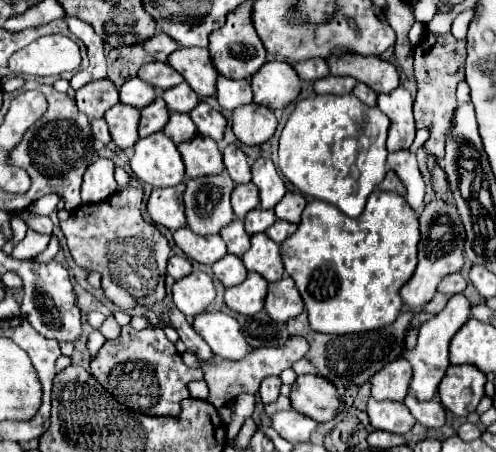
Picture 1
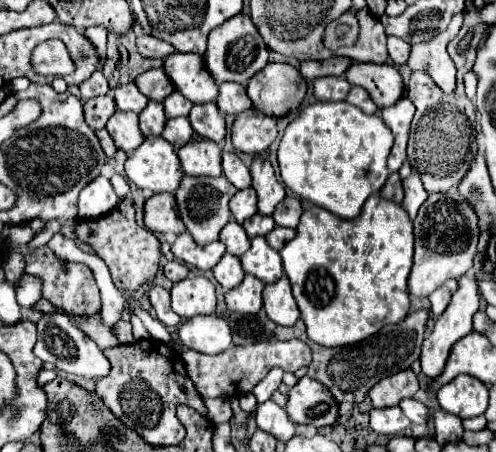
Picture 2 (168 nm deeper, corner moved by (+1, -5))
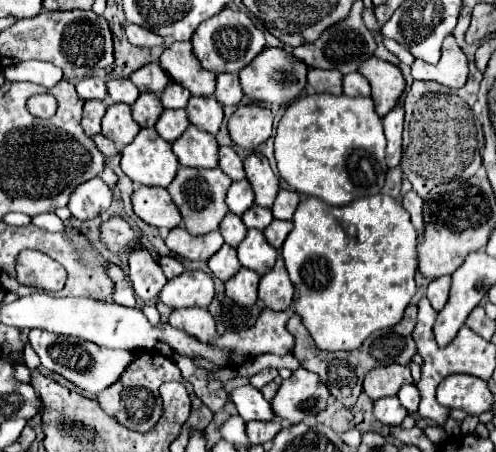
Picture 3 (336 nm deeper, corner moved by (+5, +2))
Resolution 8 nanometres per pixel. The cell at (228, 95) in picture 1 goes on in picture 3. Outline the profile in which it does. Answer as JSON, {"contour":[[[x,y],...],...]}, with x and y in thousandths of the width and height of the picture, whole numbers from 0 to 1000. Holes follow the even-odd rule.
{"contour":[[[478,164],[438,168],[433,217],[450,235],[478,235],[482,221],[490,217],[490,204],[486,204],[486,190],[482,190],[482,168]]]}

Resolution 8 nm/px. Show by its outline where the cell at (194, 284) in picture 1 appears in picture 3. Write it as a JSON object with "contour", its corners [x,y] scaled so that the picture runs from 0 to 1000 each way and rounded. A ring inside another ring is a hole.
{"contour":[[[373,597],[333,628],[321,646],[321,664],[345,681],[413,681],[429,664],[429,619],[409,597]]]}

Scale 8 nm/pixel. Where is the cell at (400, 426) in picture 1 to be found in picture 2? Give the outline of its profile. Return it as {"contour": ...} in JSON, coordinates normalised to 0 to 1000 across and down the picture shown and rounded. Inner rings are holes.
{"contour":[[[804,900],[748,905],[744,918],[748,918],[748,949],[768,962],[800,962],[829,940],[829,931],[813,918]]]}

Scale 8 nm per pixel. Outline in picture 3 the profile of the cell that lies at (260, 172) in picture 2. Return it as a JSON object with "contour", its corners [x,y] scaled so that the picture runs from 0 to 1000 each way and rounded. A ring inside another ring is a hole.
{"contour":[[[526,336],[502,341],[490,363],[494,363],[498,398],[506,403],[514,425],[514,451],[542,460],[563,425],[563,394],[554,389],[538,350]]]}

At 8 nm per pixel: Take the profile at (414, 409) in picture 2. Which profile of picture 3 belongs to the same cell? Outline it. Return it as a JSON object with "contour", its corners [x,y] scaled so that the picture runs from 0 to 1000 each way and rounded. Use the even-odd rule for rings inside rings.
{"contour":[[[821,850],[804,863],[800,881],[808,885],[808,894],[821,903],[821,912],[841,912],[841,898],[845,898],[845,885],[849,885],[849,872],[845,872],[845,858],[837,850]]]}

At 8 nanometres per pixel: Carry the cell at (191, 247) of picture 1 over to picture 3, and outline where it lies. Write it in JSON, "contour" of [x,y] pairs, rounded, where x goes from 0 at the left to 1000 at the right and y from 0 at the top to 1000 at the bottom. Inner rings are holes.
{"contour":[[[357,500],[341,513],[341,522],[333,527],[337,549],[377,575],[421,575],[446,544],[450,544],[450,522],[429,509],[421,518],[409,522],[385,522],[373,500]]]}

